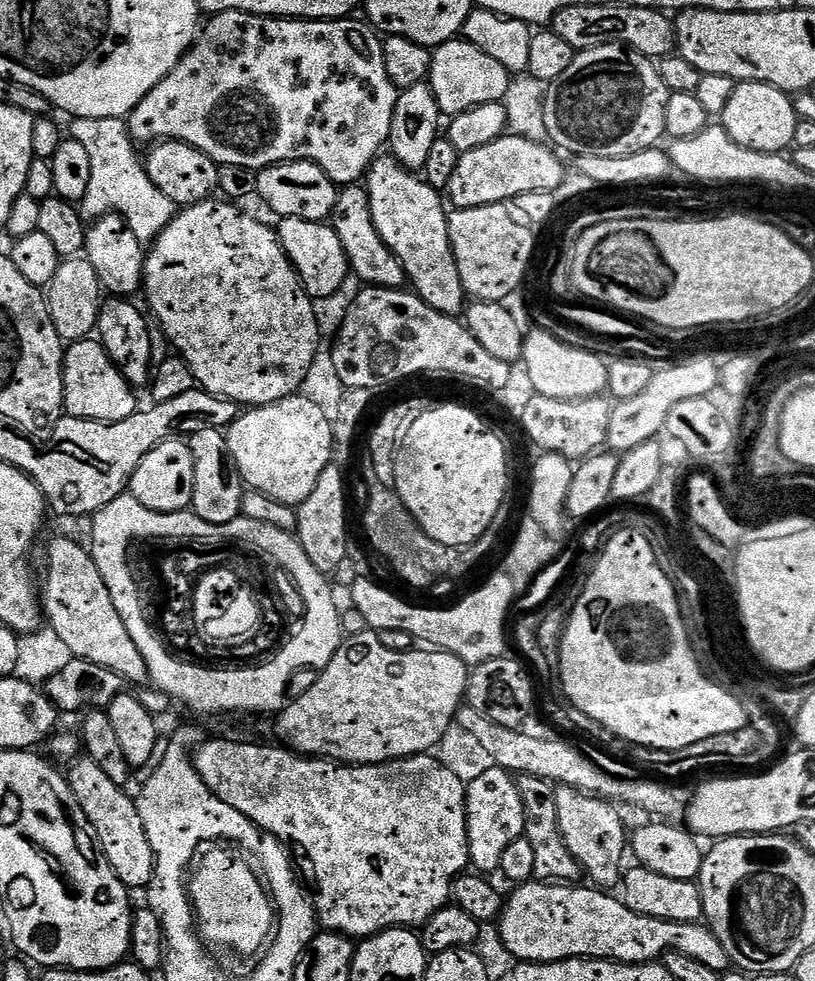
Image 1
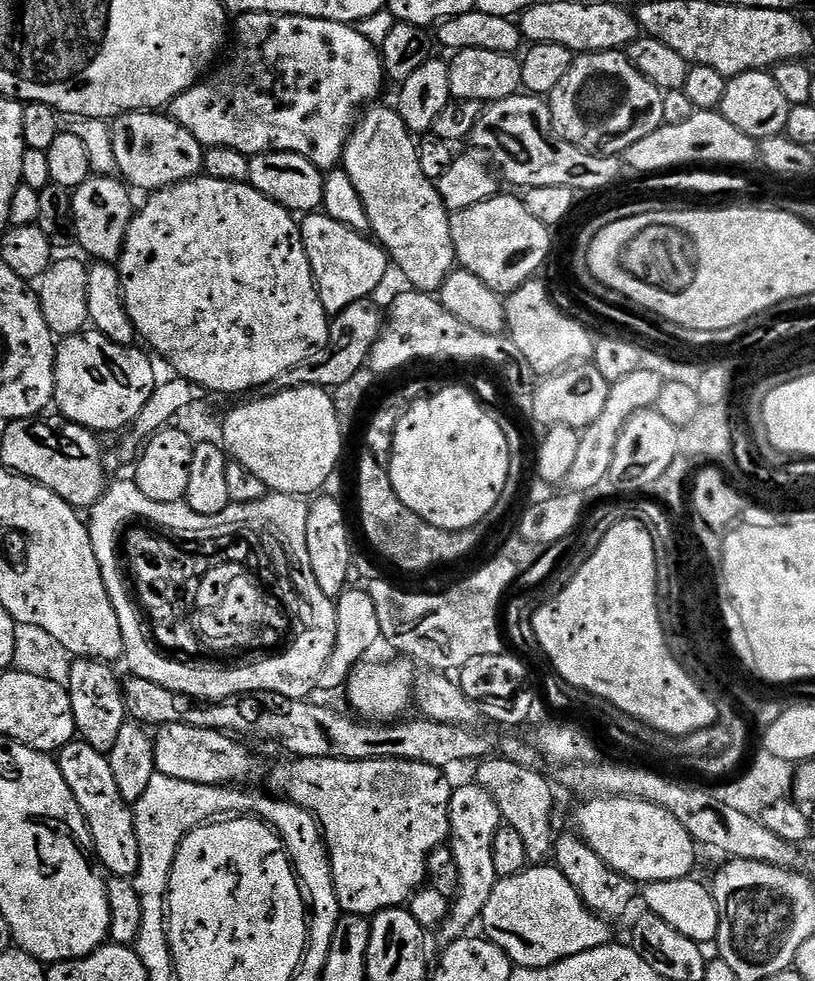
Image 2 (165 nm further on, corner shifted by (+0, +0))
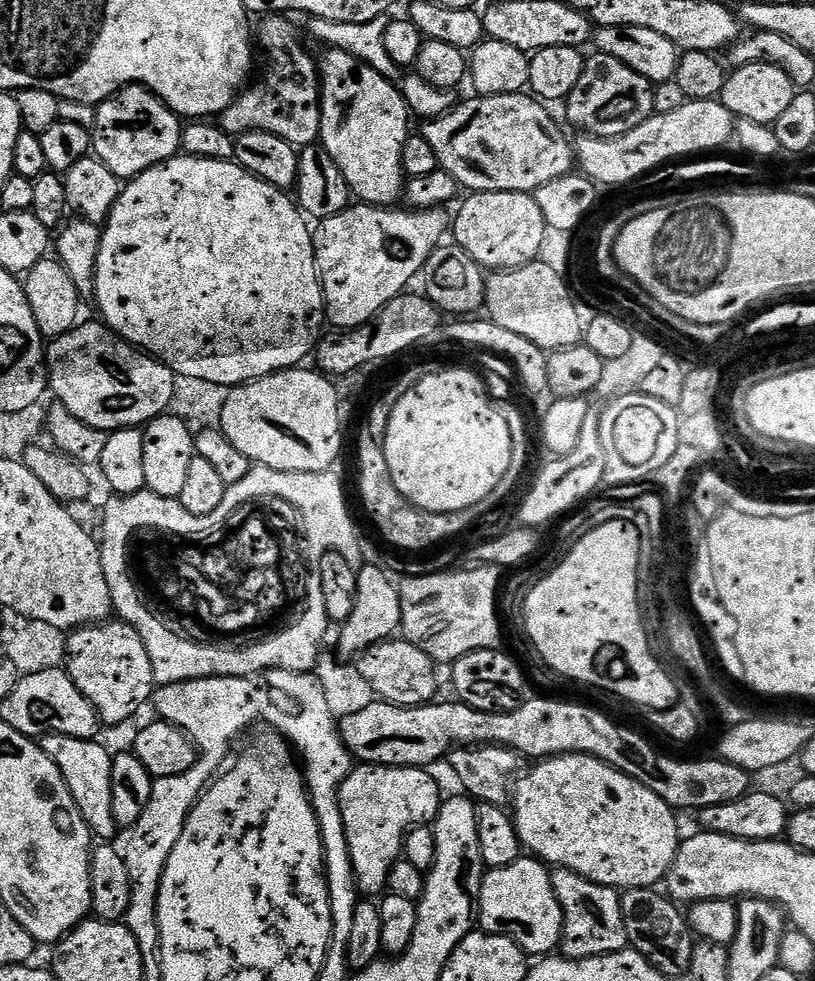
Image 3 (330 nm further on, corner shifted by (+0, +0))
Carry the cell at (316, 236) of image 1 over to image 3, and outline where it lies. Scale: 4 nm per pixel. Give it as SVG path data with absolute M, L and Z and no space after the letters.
M363 202L353 203L347 208L343 208L338 214L334 214L330 218L319 221L315 225L314 235L312 237L312 245L316 251L316 268L320 272L320 284L324 288L324 310L326 313L326 320L333 329L343 330L345 328L357 328L366 322L370 322L381 310L388 305L395 298L405 291L404 288L412 279L419 277L424 270L424 264L430 258L430 254L435 248L441 247L440 240L450 228L450 216L444 208L425 208L423 210L407 210L408 212L399 212L401 209L396 206L377 206L374 204L365 204Z

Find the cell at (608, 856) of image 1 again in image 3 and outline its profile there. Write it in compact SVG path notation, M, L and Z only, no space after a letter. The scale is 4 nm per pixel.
M553 867L551 874L552 889L564 915L562 952L567 959L585 960L611 952L622 952L629 947L626 922L620 905L621 893L617 889L590 882L569 868Z

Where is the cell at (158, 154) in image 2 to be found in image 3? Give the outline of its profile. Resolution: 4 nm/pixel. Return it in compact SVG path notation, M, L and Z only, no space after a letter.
M127 84L109 100L103 100L96 108L96 121L90 131L92 152L122 182L133 180L150 166L158 166L181 151L181 117L142 84Z

